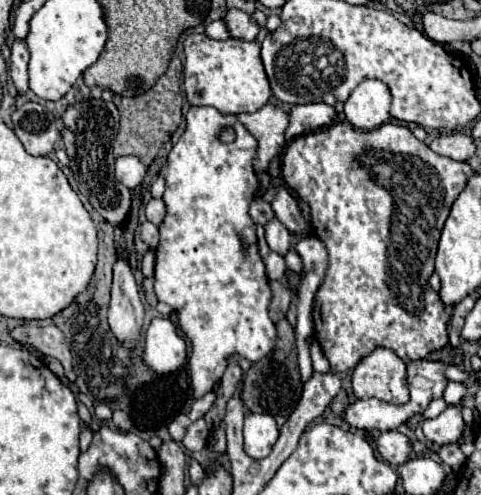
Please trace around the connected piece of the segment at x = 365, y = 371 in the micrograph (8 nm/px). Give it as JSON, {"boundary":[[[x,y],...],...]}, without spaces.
{"boundary":[[[375,348],[353,368],[353,394],[403,404],[409,398],[405,362],[389,348]]]}

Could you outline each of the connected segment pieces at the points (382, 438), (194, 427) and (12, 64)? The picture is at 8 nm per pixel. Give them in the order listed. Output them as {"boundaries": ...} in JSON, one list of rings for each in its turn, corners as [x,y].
{"boundaries":[[[[389,430],[389,432],[381,432],[379,438],[375,440],[375,448],[379,450],[379,454],[391,464],[391,466],[401,466],[403,462],[409,460],[409,454],[413,450],[411,440],[397,432],[397,430]]],[[[197,420],[187,428],[185,438],[181,442],[189,452],[201,452],[205,448],[207,434],[209,432],[207,432],[207,426],[205,426],[205,420]]],[[[15,38],[13,46],[11,46],[11,58],[9,58],[9,70],[11,70],[11,78],[17,86],[17,90],[23,94],[29,90],[27,82],[27,64],[29,64],[29,50],[27,50],[27,44],[25,40],[21,38]]]]}

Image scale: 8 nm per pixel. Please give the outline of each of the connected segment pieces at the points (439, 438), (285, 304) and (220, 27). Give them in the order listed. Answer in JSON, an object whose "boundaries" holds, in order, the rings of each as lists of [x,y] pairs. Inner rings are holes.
{"boundaries":[[[[447,406],[447,410],[439,414],[435,420],[423,422],[423,434],[435,446],[457,442],[463,430],[465,430],[465,422],[461,418],[461,406]]],[[[271,282],[271,290],[273,290],[273,300],[269,304],[269,316],[271,316],[273,322],[279,322],[287,316],[287,310],[289,310],[289,304],[291,304],[291,294],[279,282]]],[[[223,20],[211,22],[211,24],[205,28],[205,34],[211,36],[211,38],[215,38],[215,40],[225,40],[225,38],[229,38],[229,30],[227,30],[227,26],[225,26]]]]}

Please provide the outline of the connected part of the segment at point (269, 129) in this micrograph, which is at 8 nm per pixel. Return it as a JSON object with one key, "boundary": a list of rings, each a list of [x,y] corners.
{"boundary":[[[265,104],[253,114],[241,114],[239,120],[257,138],[259,148],[255,154],[255,172],[265,172],[271,158],[279,156],[285,146],[285,130],[289,126],[289,114],[275,104]]]}

